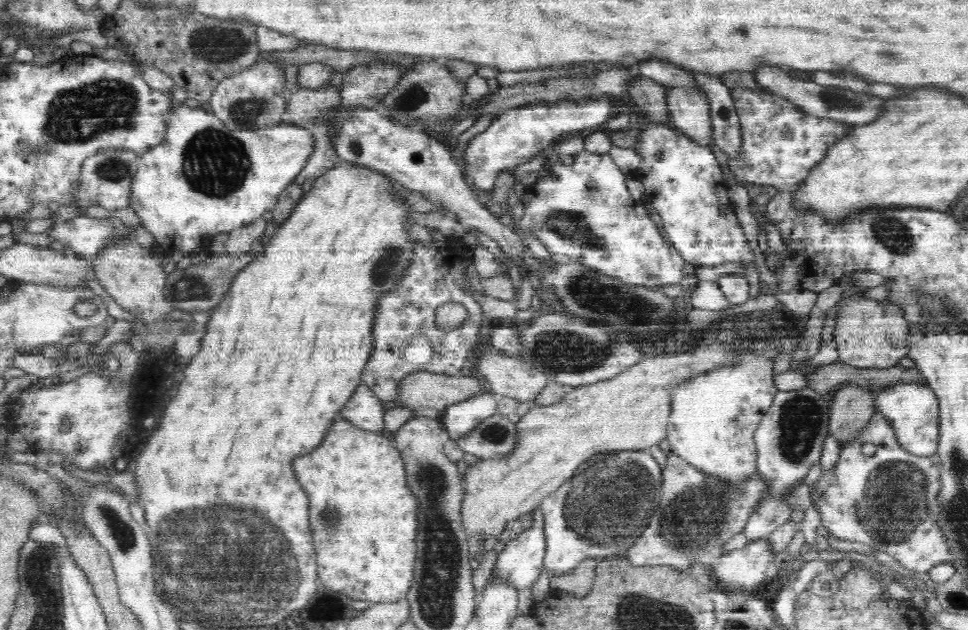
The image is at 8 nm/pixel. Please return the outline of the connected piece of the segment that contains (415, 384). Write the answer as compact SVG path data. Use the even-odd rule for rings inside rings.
M420 371L412 373L409 377L402 380L400 391L399 401L401 401L404 406L427 410L429 413L437 412L445 407L458 404L466 399L480 395L494 395L497 397L498 401L501 398L493 392L491 384L478 374L447 377L446 375Z

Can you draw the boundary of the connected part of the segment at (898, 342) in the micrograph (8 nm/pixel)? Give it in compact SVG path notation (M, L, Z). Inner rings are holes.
M853 296L846 299L839 312L834 337L839 353L838 362L862 370L894 368L900 365L900 360L910 358L910 348L914 348L904 312L888 303L854 299Z

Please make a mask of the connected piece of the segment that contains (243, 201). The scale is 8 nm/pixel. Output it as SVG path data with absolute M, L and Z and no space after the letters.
M183 105L171 112L163 141L140 157L140 166L131 184L131 207L142 220L142 226L154 236L155 246L162 253L169 255L176 248L183 254L194 254L204 240L250 225L273 211L281 191L300 174L316 145L309 127L281 123L254 129L233 128L206 107Z

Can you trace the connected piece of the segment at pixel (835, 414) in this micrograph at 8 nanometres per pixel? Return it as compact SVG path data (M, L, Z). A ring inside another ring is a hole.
M844 385L835 391L830 405L830 437L843 449L857 441L868 428L874 416L872 393Z

